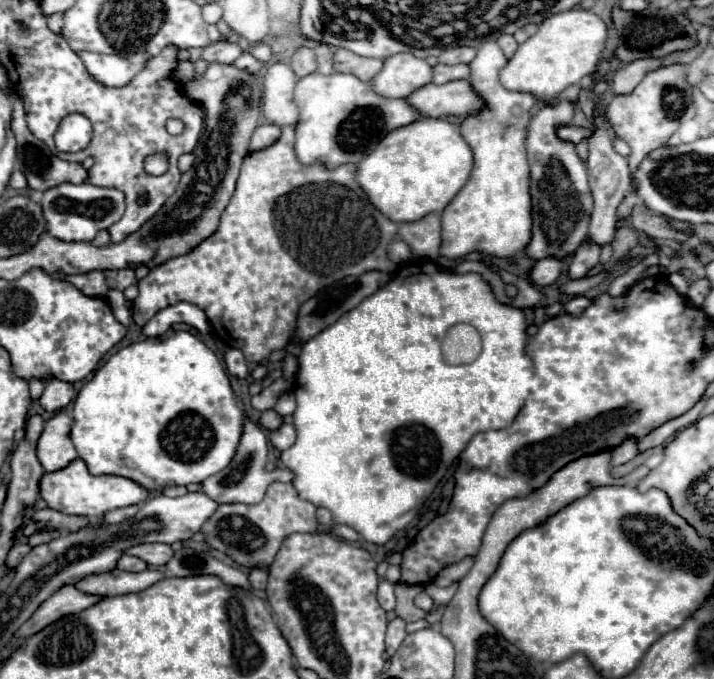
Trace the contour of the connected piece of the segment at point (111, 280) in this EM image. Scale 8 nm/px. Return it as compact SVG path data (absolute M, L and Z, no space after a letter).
M123 268L123 270L103 270L105 278L107 278L107 284L109 288L115 288L115 290L125 290L129 286L135 286L139 284L137 276L135 276L135 270L133 268Z

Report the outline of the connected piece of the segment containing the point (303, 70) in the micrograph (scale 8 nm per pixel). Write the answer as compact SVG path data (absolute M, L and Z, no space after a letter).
M299 48L299 50L293 54L293 58L291 58L291 66L293 66L293 72L295 72L299 78L317 72L315 52L309 50L309 48Z

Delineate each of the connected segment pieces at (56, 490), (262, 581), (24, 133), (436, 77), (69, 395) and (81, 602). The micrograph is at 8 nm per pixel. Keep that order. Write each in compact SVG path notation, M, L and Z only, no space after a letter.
M81 458L69 462L63 470L45 472L39 484L39 496L47 502L49 508L63 512L67 516L87 516L91 522L97 522L109 510L141 504L149 498L149 492L123 476L91 476Z
M253 568L249 572L249 580L251 580L251 586L255 590L265 590L267 588L267 572L261 570L261 568Z
M15 96L13 98L13 120L11 120L11 130L17 138L17 164L15 168L21 170L27 178L27 186L31 190L37 190L37 192L45 192L49 188L55 188L63 182L71 182L71 184L81 184L87 180L87 170L83 168L83 164L77 164L77 162L65 162L65 160L59 160L55 154L49 152L49 148L39 142L27 128L25 124L25 110L23 110L23 104L21 104L21 98Z
M437 64L433 68L433 82L435 84L445 84L451 80L459 78L469 78L469 68L467 64L457 64L457 66L447 66L447 64Z
M47 380L45 392L39 398L39 404L49 410L49 412L57 412L61 408L65 408L71 400L75 398L75 388L71 382L63 382L63 380Z
M65 584L63 588L59 588L51 598L47 598L37 610L35 614L13 634L15 638L29 638L33 634L37 634L39 630L43 630L45 626L49 626L51 622L59 620L61 616L67 614L77 614L89 606L93 606L95 602L99 602L99 596L85 596L81 594L75 586Z

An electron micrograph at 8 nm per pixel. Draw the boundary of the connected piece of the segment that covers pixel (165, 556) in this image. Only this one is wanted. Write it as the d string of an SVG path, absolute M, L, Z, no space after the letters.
M139 544L139 546L129 546L127 550L123 550L123 554L137 556L149 566L163 566L173 556L173 550L169 544Z

